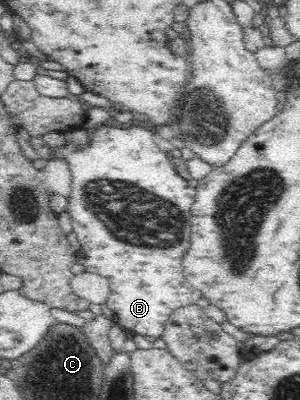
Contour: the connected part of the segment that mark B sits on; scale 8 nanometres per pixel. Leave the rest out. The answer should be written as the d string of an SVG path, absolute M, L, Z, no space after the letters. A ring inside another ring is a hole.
M100 125L91 132L86 147L74 149L73 145L67 143L62 149L55 150L56 157L67 160L70 170L71 190L66 210L71 217L73 232L80 242L81 251L84 252L81 256L84 257L84 269L100 274L109 281L109 294L105 303L114 312L118 325L127 329L131 335L160 338L163 325L174 309L197 303L201 298L197 292L192 293L182 271L182 257L190 245L190 219L186 213L190 211L194 199L194 187L190 187L188 181L174 171L170 159L164 157L164 151L154 145L152 133L144 127ZM154 239L168 239L168 243L158 247L152 243Z

